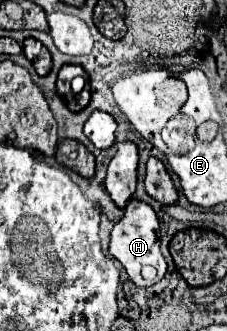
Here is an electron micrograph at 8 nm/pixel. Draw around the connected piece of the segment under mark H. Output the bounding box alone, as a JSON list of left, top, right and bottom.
[109,199,167,287]

